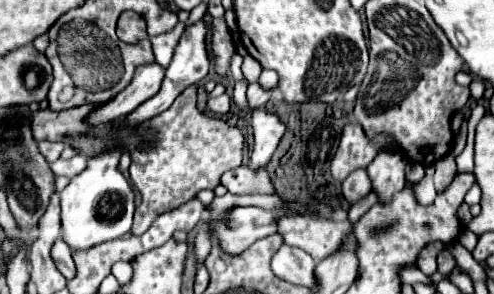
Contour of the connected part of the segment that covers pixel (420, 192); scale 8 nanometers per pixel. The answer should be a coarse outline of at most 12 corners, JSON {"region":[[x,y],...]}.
{"region":[[434,165],[426,167],[420,183],[408,183],[420,205],[436,199]]}

